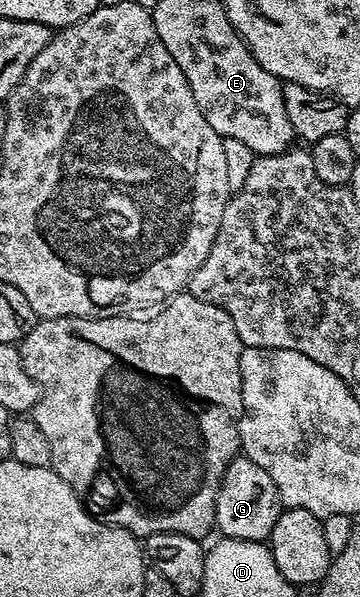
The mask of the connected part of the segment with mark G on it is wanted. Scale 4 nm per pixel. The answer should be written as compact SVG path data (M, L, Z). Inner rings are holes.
M244 456L234 458L219 488L216 529L227 538L265 542L275 528L275 520L279 520L282 509L275 480L271 480L271 476L267 476L267 472L263 472L263 468L251 459Z

